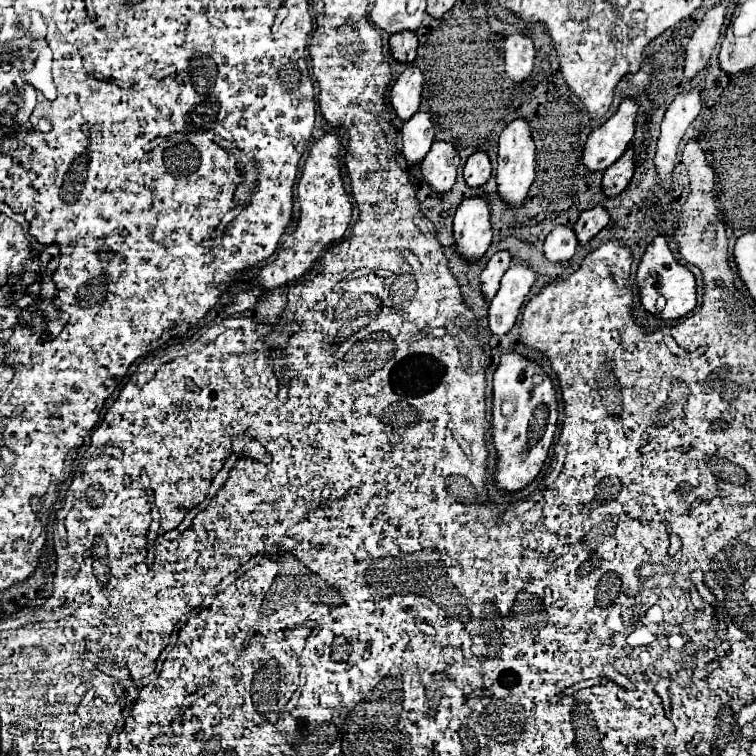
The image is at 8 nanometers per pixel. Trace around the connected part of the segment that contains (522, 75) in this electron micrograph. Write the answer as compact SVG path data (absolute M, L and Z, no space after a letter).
M510 35L504 41L504 69L508 79L518 85L526 81L534 65L534 45L526 35Z

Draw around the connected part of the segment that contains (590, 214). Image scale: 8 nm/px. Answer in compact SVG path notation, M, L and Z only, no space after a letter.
M596 205L590 211L584 211L574 225L578 245L586 245L588 241L592 241L608 225L608 219L610 217L602 205Z

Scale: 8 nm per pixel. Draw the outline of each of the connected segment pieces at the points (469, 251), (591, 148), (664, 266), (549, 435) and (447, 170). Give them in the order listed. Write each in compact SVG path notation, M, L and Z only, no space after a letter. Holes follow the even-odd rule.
M472 197L460 203L454 215L454 249L470 263L484 257L492 241L492 227L488 219L488 199Z
M624 99L618 111L602 125L598 125L584 145L584 165L588 171L604 171L622 157L622 151L630 145L634 135L638 103Z
M656 237L648 247L646 247L646 253L644 257L640 259L640 265L638 265L638 271L636 271L636 279L638 279L638 287L640 287L640 303L642 307L654 315L654 309L656 309L656 301L658 297L662 297L664 301L664 309L658 311L656 309L656 317L664 319L664 321L672 321L672 319L682 319L686 317L694 307L696 307L696 281L694 281L694 275L690 273L690 269L686 269L684 265L680 265L672 251L668 249L668 243L666 243L666 237ZM650 279L656 279L656 287L652 287Z
M516 351L504 353L494 373L492 439L498 455L494 485L504 493L520 491L538 477L556 433L556 421L558 421L556 391L548 377L544 377L544 381L536 385L534 375L544 375L542 367L538 363L524 359ZM506 403L514 407L512 415L506 415Z
M434 141L432 149L424 157L420 169L422 179L428 183L432 193L448 193L456 181L460 155L452 143Z

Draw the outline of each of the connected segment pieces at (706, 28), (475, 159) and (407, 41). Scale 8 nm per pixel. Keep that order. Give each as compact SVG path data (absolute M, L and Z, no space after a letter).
M726 1L712 7L704 15L700 27L694 31L694 35L686 47L686 59L684 59L686 61L684 63L686 79L694 79L708 65L710 55L718 43L718 37L720 37L724 13L726 13Z
M478 151L474 153L466 165L464 165L464 181L468 187L476 189L476 187L482 187L486 185L486 181L490 179L490 173L492 173L492 167L490 167L490 159L486 153Z
M412 31L396 33L390 37L390 53L400 63L412 63L416 57L416 49L418 49L418 37L416 33L412 35Z

